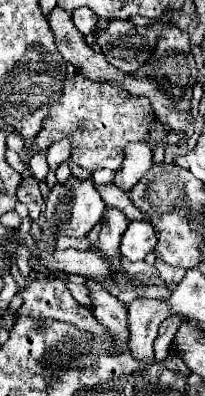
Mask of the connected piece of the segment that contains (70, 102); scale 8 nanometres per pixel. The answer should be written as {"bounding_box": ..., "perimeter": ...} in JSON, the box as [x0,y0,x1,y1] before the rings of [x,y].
{"bounding_box":[25,69,157,171],"perimeter":[[[77,69],[75,77],[71,81],[65,81],[65,89],[59,101],[51,103],[49,115],[45,117],[41,131],[31,139],[25,153],[27,157],[33,157],[35,153],[47,153],[53,143],[69,137],[71,161],[75,161],[79,167],[87,171],[119,171],[125,157],[125,147],[129,143],[147,141],[151,145],[151,151],[155,151],[155,141],[151,139],[151,131],[155,129],[155,125],[157,119],[145,97],[131,95],[119,85],[115,87],[107,81],[89,81]]]}

